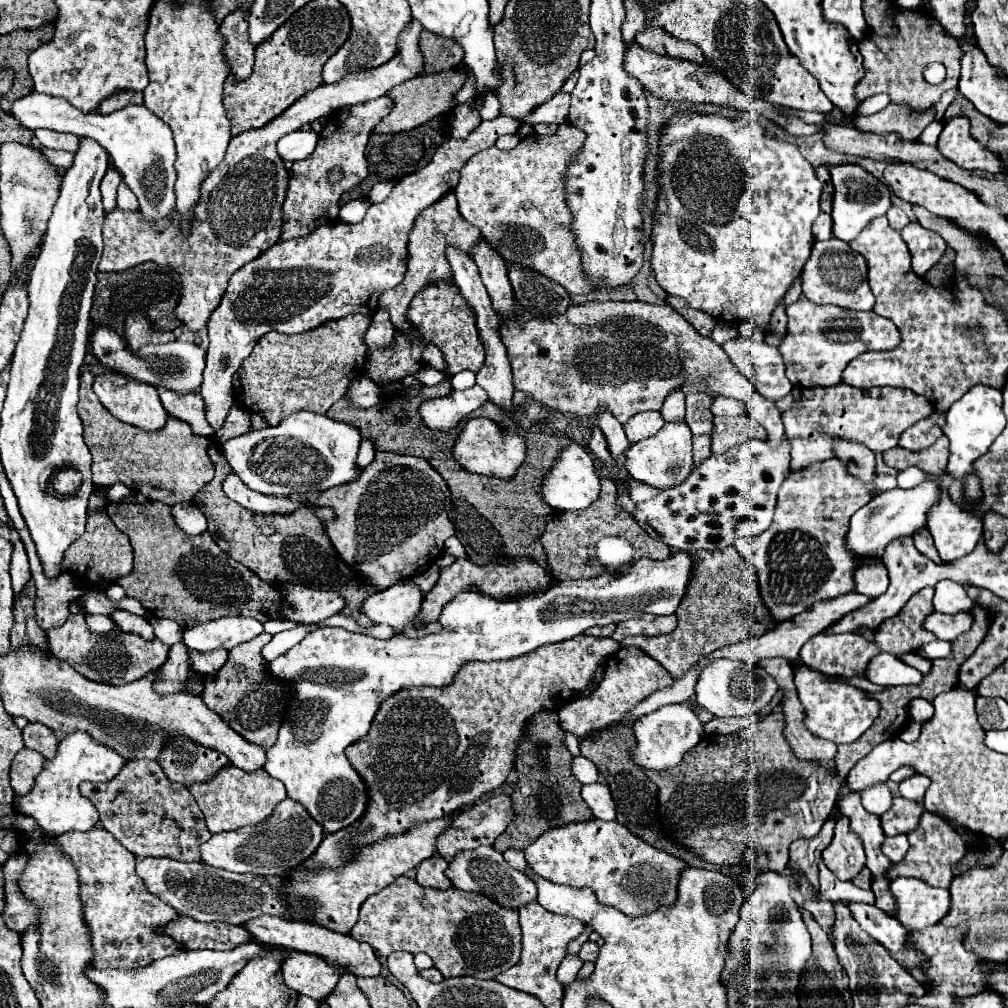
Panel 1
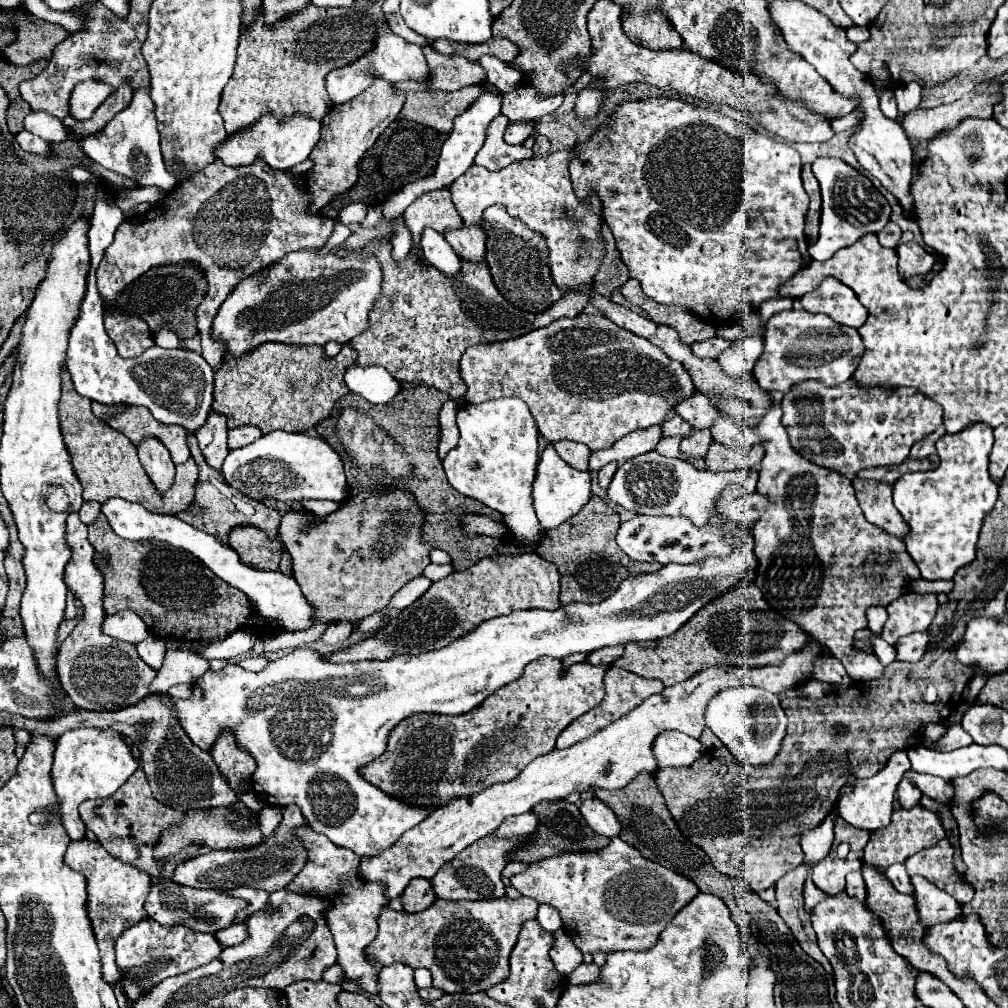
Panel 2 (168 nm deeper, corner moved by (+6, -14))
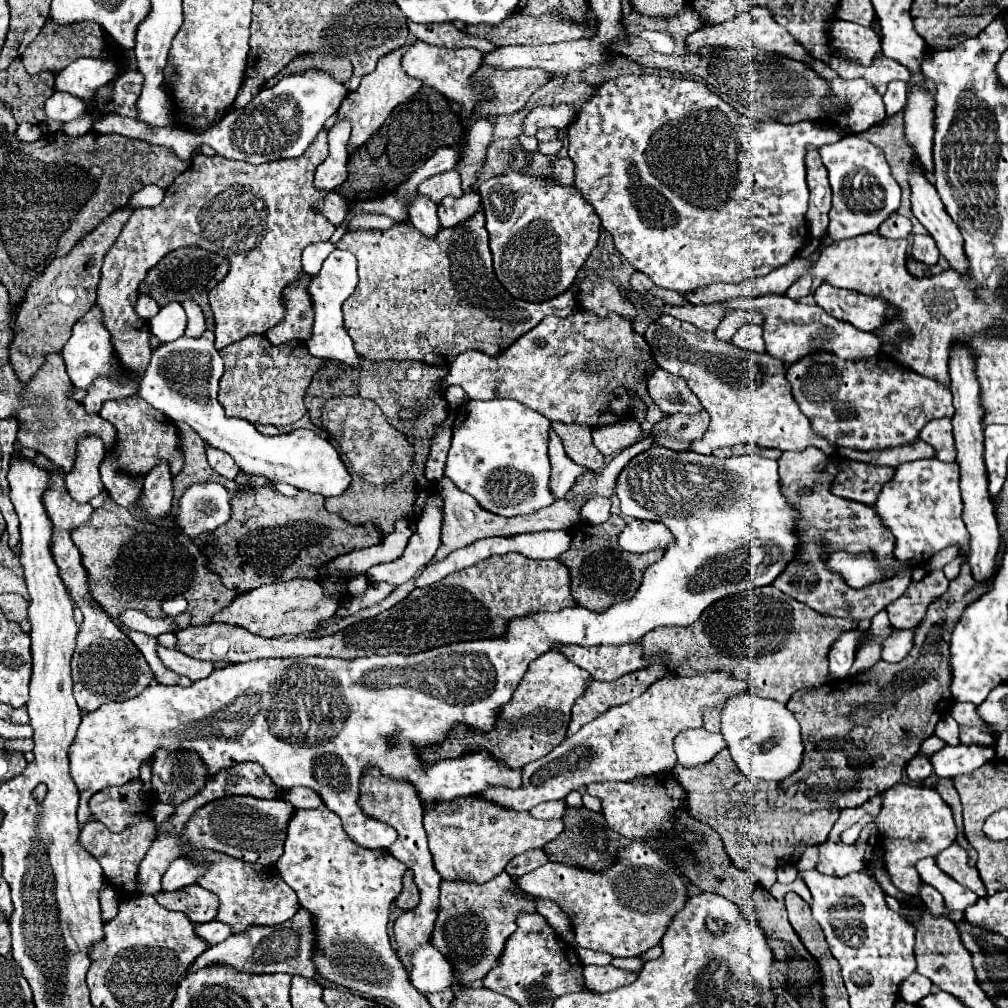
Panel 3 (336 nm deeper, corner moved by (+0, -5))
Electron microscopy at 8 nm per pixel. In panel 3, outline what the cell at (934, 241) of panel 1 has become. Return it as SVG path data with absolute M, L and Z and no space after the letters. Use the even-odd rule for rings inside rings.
M917 234L917 236L913 238L911 256L913 256L917 262L929 264L929 266L937 264L939 250L937 250L937 244L935 244L935 240L933 240L929 234Z

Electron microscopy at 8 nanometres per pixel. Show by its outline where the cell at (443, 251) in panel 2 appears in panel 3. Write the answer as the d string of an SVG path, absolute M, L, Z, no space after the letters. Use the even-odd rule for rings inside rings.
M421 194L415 196L415 202L413 202L411 208L409 208L413 226L415 226L419 232L423 232L427 238L435 238L435 234L441 230L441 226L439 226L439 216L435 214L435 210L437 210L437 206L435 206L429 198L425 198L425 196L421 196Z

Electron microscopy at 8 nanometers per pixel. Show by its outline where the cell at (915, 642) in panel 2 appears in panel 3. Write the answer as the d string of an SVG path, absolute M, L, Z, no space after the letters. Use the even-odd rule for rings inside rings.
M893 630L893 634L883 642L883 660L901 662L913 648L913 630Z

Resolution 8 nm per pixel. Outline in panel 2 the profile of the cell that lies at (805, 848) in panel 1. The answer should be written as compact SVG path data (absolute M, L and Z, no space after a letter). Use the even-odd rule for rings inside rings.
M799 865L795 871L791 871L789 875L781 877L775 885L777 889L777 911L781 915L781 919L787 923L787 927L791 929L791 933L795 935L795 939L799 941L801 949L811 955L813 959L817 959L827 973L833 973L829 961L825 959L825 955L821 953L819 945L817 945L817 937L815 931L811 927L811 913L805 911L803 907L803 881L807 875L807 867Z

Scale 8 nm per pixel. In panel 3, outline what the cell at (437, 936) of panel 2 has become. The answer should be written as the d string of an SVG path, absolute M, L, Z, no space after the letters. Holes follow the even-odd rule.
M501 872L497 878L485 884L443 880L439 916L431 934L431 946L441 950L441 954L453 964L457 982L469 984L483 980L489 970L499 964L503 944L517 930L515 918L519 912L535 912L535 898L517 894L513 878L507 872Z

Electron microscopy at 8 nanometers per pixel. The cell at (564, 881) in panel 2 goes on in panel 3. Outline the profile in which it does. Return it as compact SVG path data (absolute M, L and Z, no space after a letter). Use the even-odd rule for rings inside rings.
M631 840L631 846L627 846L623 854L617 854L617 858L619 862L615 862L611 870L601 870L601 872L591 872L577 866L565 866L561 862L547 862L515 880L523 892L559 902L563 912L571 918L577 946L589 950L601 950L611 956L641 956L645 950L661 942L673 916L687 904L689 890L685 878L673 868L669 868L667 860L651 846L647 846L643 840Z

